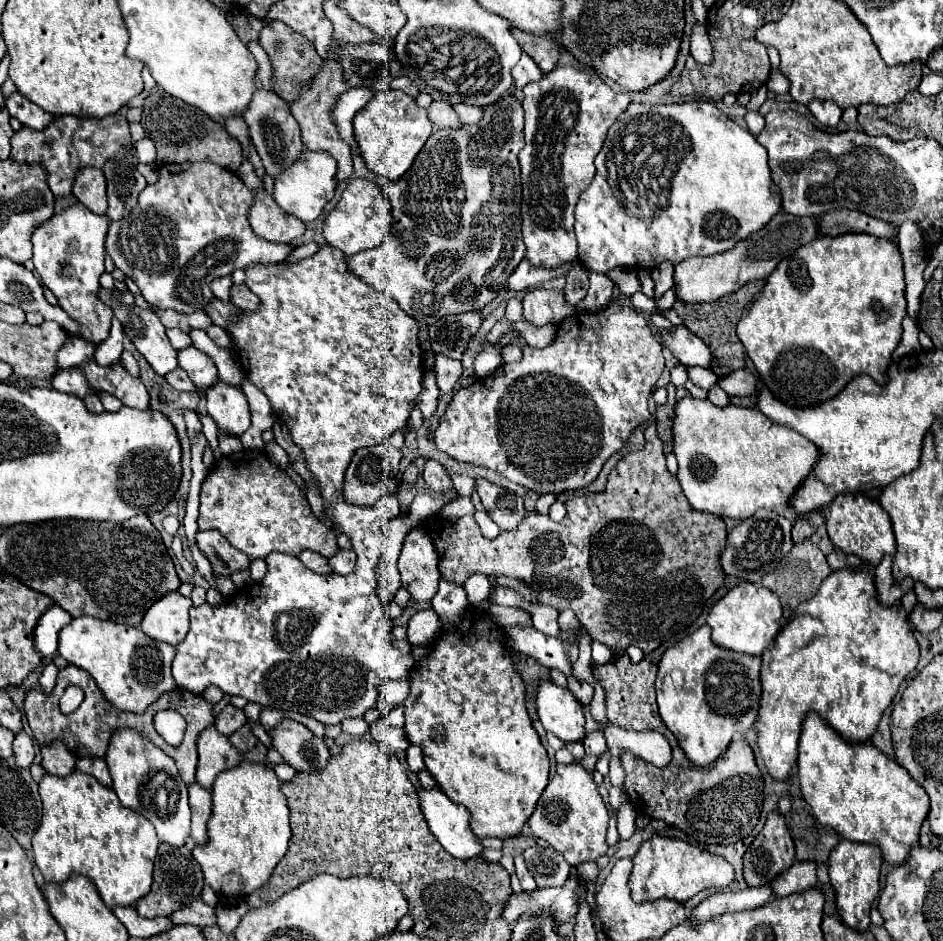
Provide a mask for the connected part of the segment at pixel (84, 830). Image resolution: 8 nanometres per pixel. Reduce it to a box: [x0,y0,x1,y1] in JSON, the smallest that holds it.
[32,771,160,907]

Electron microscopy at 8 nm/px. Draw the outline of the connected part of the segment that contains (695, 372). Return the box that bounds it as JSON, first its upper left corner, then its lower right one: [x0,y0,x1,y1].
[690,367,718,391]

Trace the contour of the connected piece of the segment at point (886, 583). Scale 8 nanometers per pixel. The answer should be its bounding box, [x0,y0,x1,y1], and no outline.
[874,555,914,605]

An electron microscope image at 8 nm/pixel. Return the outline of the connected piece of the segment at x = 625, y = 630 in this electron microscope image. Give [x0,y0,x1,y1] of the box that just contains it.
[426,423,726,653]

